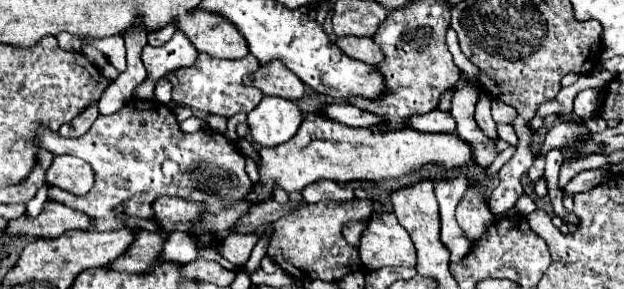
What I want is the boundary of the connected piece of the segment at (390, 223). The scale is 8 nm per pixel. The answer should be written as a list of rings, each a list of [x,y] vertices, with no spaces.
[[[389,212],[375,214],[371,218],[369,230],[363,230],[363,234],[361,234],[359,254],[361,254],[363,264],[369,270],[377,270],[383,266],[415,266],[415,246],[413,246],[409,234],[405,234],[405,228]]]

